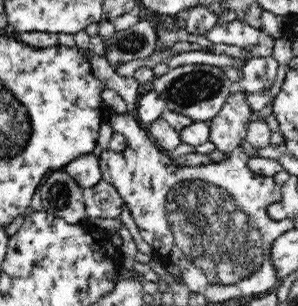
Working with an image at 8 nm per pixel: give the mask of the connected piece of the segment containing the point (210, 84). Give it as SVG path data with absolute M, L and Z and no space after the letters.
M206 64L169 68L166 73L154 75L151 82L153 90L165 101L170 111L188 116L195 122L206 122L216 117L230 95L231 81L224 70Z

